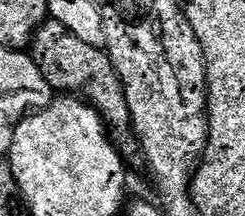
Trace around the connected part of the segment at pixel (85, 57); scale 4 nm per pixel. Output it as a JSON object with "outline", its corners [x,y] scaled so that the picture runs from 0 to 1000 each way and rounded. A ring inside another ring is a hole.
{"outline":[[[192,93],[139,157],[131,264],[180,370],[196,370],[208,417],[314,444],[380,491],[502,736],[567,727],[571,681],[547,620],[539,537],[522,519],[514,431],[445,245],[420,218],[343,204],[343,185],[327,185],[327,167],[294,167],[294,148],[261,130],[261,111]]]}

